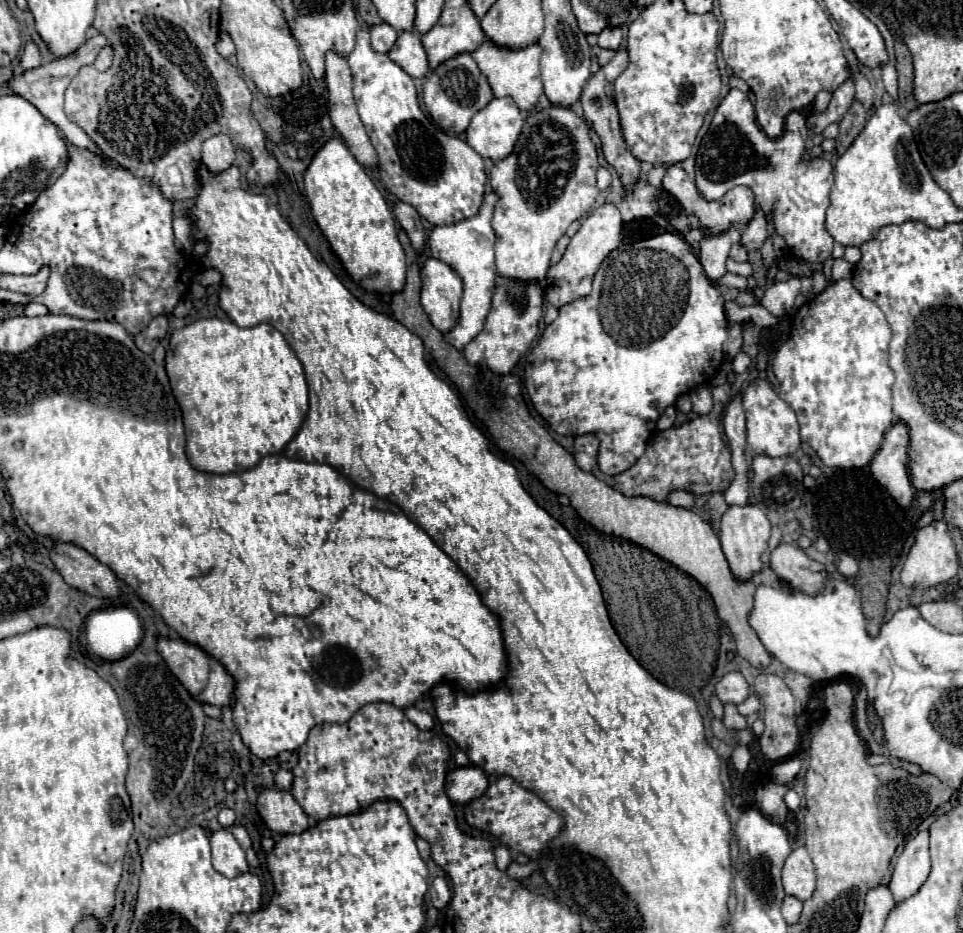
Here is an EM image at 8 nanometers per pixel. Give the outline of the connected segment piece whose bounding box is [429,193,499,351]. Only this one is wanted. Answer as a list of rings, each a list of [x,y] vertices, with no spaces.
[[[487,193],[485,201],[481,205],[481,211],[475,217],[453,223],[453,225],[435,227],[429,235],[431,255],[449,263],[463,279],[463,299],[461,299],[459,319],[457,319],[455,327],[443,335],[443,339],[459,351],[483,331],[483,323],[485,323],[485,317],[491,307],[491,297],[495,293],[495,277],[497,277],[495,255],[493,255],[495,231],[491,227],[491,217],[493,217],[493,207],[495,207],[497,199],[499,197],[495,193]]]

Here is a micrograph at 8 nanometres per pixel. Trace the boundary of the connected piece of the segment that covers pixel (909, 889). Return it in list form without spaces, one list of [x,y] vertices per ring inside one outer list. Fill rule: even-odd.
[[[919,831],[899,855],[889,889],[895,901],[903,901],[919,891],[919,887],[927,881],[931,871],[929,861],[929,831]]]

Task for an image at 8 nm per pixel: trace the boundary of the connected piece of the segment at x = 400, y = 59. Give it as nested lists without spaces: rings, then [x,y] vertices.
[[[403,31],[389,51],[389,57],[411,77],[425,77],[431,71],[427,53],[415,31]]]

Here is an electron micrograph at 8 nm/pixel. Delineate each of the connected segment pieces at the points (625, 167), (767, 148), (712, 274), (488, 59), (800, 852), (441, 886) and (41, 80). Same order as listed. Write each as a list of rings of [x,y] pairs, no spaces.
[[[617,51],[615,59],[609,61],[607,65],[603,65],[585,85],[583,89],[583,95],[581,95],[581,105],[583,105],[583,111],[585,111],[585,121],[589,123],[589,127],[593,127],[593,131],[599,135],[601,139],[601,149],[603,149],[603,155],[609,163],[611,169],[617,171],[617,175],[621,177],[621,181],[625,185],[631,185],[637,181],[639,177],[639,171],[641,171],[641,161],[637,157],[633,157],[631,149],[627,147],[623,135],[621,135],[621,125],[619,125],[619,113],[617,113],[617,107],[615,107],[615,99],[613,99],[613,81],[627,69],[629,65],[629,57],[627,57],[627,51]]]
[[[731,89],[717,107],[711,127],[701,141],[695,161],[695,179],[701,195],[709,201],[721,199],[725,191],[737,185],[751,187],[761,209],[775,215],[775,231],[787,241],[793,255],[811,263],[823,263],[833,251],[833,237],[825,231],[825,211],[829,207],[833,187],[833,167],[827,159],[813,159],[805,163],[801,159],[805,143],[807,123],[801,113],[789,113],[783,135],[771,139],[757,125],[755,109],[749,97],[739,89]]]
[[[735,225],[729,231],[725,231],[719,237],[703,237],[701,241],[701,253],[699,253],[699,261],[705,269],[705,275],[711,281],[719,281],[725,275],[725,259],[729,255],[729,249],[733,243],[741,241],[741,233],[745,231],[743,225]]]
[[[487,39],[471,55],[477,61],[479,69],[487,75],[487,81],[495,97],[511,97],[521,111],[529,111],[537,105],[539,97],[543,95],[543,83],[541,83],[541,71],[539,71],[541,49],[537,43],[531,43],[523,49],[509,49],[503,45],[495,45],[491,39]]]
[[[795,847],[783,865],[783,887],[787,895],[801,901],[809,899],[815,891],[815,869],[805,847]]]
[[[435,877],[435,881],[431,883],[431,889],[429,889],[429,895],[431,895],[431,903],[437,909],[445,909],[449,899],[451,899],[451,889],[449,889],[447,879],[445,877]]]
[[[95,35],[93,39],[85,41],[75,53],[71,53],[71,55],[67,55],[67,57],[59,57],[59,59],[55,59],[55,61],[51,61],[51,63],[45,63],[45,65],[39,65],[39,67],[35,67],[35,69],[23,71],[23,73],[19,73],[19,75],[9,75],[9,79],[7,79],[5,83],[7,83],[7,87],[9,87],[13,93],[17,93],[17,95],[25,97],[27,101],[31,101],[31,103],[43,113],[43,117],[51,119],[51,121],[63,131],[65,139],[67,139],[71,145],[81,147],[81,149],[91,149],[91,153],[99,155],[105,163],[109,163],[109,165],[115,167],[115,169],[121,169],[121,165],[119,165],[117,161],[105,157],[105,155],[101,153],[101,149],[95,145],[95,141],[91,141],[91,137],[87,137],[87,133],[83,133],[83,129],[79,129],[79,125],[75,125],[73,121],[69,121],[67,115],[63,113],[63,93],[65,93],[67,85],[71,83],[71,79],[77,75],[77,71],[79,71],[83,65],[93,65],[95,55],[97,55],[105,45],[107,45],[107,39],[105,39],[103,35]]]

